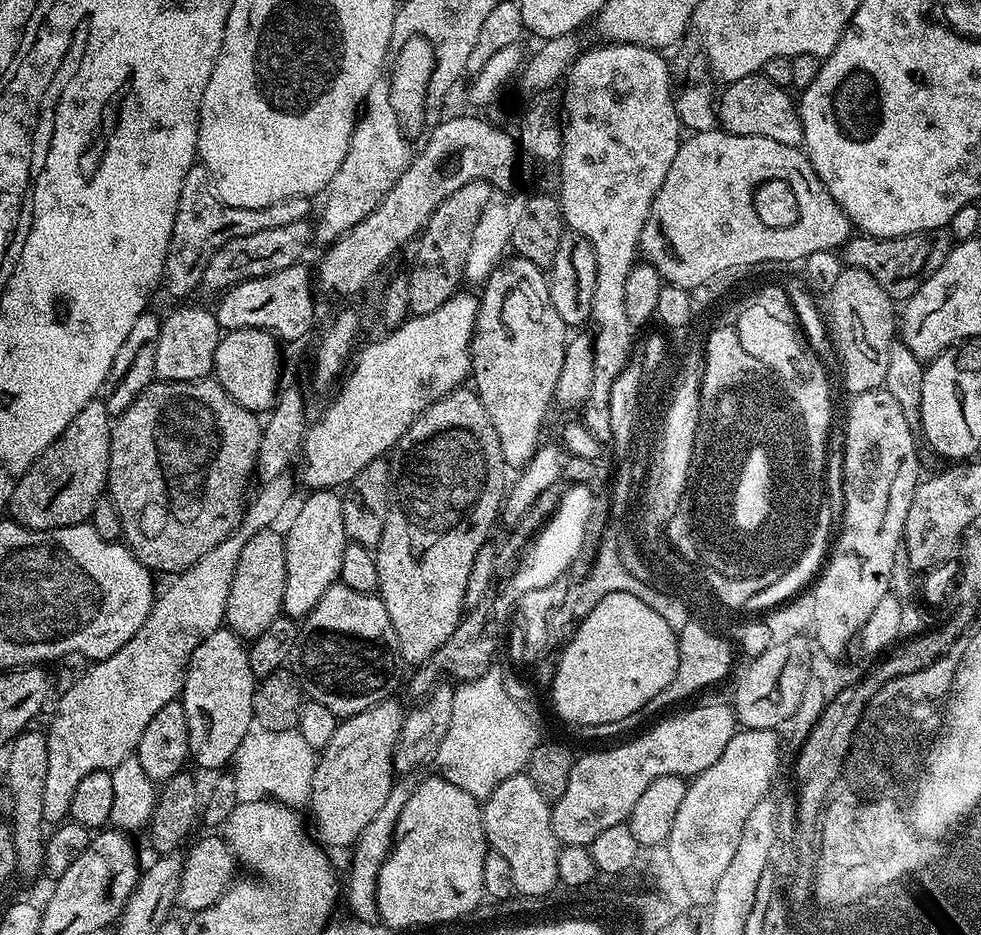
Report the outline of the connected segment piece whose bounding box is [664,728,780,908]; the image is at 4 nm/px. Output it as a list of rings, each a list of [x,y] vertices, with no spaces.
[[[739,729],[729,745],[723,750],[721,758],[714,762],[713,766],[693,777],[688,784],[686,797],[678,806],[678,812],[674,816],[674,823],[670,834],[664,843],[664,850],[672,854],[672,860],[680,874],[686,878],[686,886],[694,900],[698,900],[702,908],[711,907],[714,890],[726,872],[730,861],[734,858],[739,838],[741,838],[742,826],[758,802],[767,797],[770,784],[780,764],[780,738],[777,729]]]

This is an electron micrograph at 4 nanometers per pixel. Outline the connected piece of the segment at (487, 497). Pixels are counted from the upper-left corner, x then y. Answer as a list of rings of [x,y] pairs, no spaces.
[[[461,386],[450,394],[446,394],[438,402],[434,402],[422,413],[418,419],[406,430],[395,449],[396,464],[394,460],[395,480],[391,492],[388,494],[388,513],[386,514],[386,530],[382,530],[382,542],[374,549],[376,553],[376,565],[378,566],[378,582],[380,583],[378,595],[380,601],[386,606],[386,614],[390,614],[390,622],[394,622],[394,634],[398,634],[398,646],[400,655],[405,665],[420,666],[431,660],[432,655],[441,648],[454,634],[454,630],[460,625],[466,609],[466,581],[470,579],[470,566],[474,566],[474,558],[478,558],[478,550],[489,543],[492,527],[502,512],[502,505],[506,495],[506,480],[504,484],[504,472],[506,465],[502,458],[502,446],[498,442],[498,430],[494,430],[494,422],[490,422],[490,414],[486,414],[486,406],[482,406],[480,397],[471,387]]]

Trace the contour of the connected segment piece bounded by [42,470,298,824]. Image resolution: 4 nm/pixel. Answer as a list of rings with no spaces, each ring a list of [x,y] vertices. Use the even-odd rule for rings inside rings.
[[[285,470],[276,476],[269,477],[263,482],[256,500],[249,499],[240,517],[240,524],[232,533],[214,550],[206,550],[194,566],[190,566],[185,572],[179,573],[176,580],[168,589],[157,595],[146,622],[118,650],[113,656],[107,656],[104,660],[95,661],[89,672],[84,672],[61,696],[56,712],[52,718],[50,728],[46,730],[48,748],[48,771],[45,779],[45,791],[43,797],[43,818],[45,823],[58,824],[67,816],[70,802],[73,801],[74,791],[78,788],[87,774],[101,771],[112,771],[126,758],[135,755],[138,742],[146,725],[158,714],[166,703],[177,699],[184,691],[184,676],[188,672],[188,663],[198,650],[198,646],[214,630],[218,630],[224,623],[226,614],[226,602],[230,598],[230,582],[234,582],[234,570],[238,570],[238,562],[242,558],[242,546],[254,538],[262,530],[270,528],[271,522],[283,507],[293,503],[292,495],[298,488],[298,480],[291,476],[291,471]]]

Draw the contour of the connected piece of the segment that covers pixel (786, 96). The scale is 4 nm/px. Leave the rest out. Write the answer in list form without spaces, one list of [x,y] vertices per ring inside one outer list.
[[[762,74],[738,78],[725,88],[728,89],[718,96],[718,124],[723,131],[743,136],[774,138],[774,142],[783,144],[803,145],[804,131],[798,115],[798,104],[789,89],[779,88]]]

